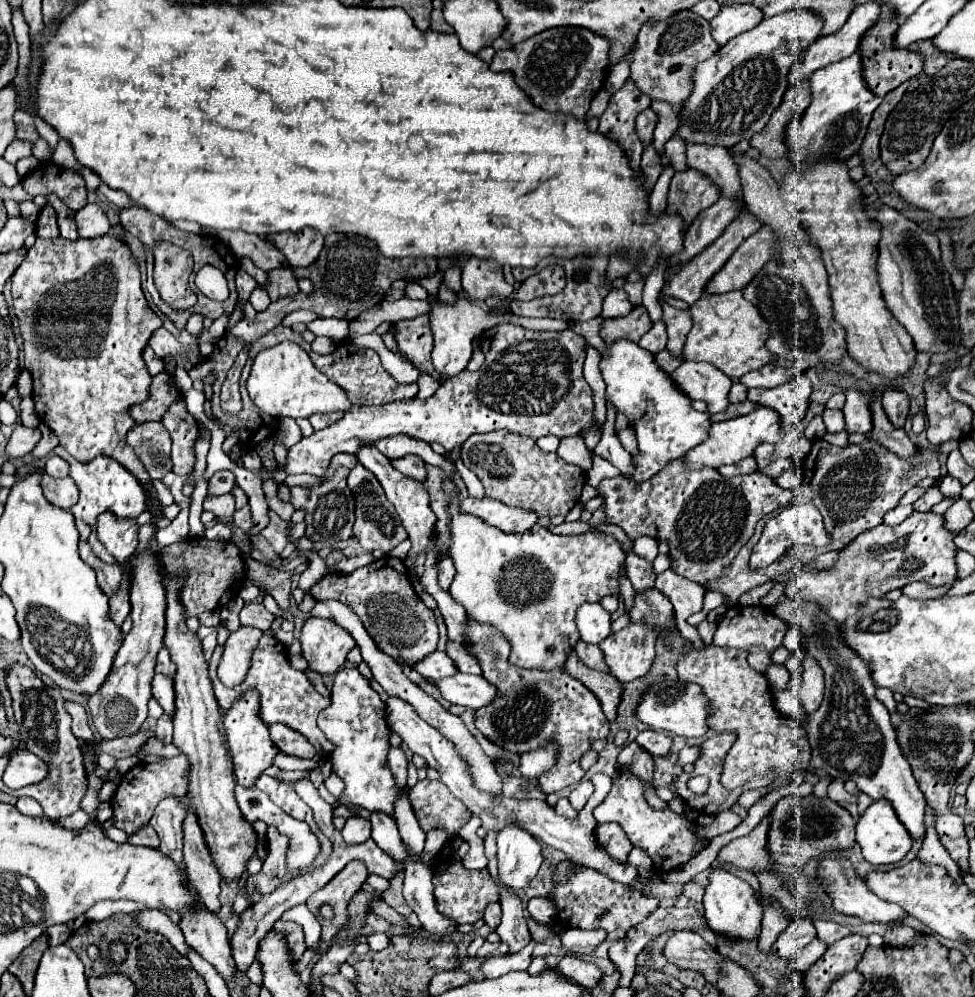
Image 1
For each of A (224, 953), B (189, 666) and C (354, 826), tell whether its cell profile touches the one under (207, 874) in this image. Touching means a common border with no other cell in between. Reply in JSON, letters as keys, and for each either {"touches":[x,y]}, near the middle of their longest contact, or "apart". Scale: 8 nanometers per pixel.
{"A":{"touches":[206,907]},"B":{"touches":[207,846]},"C":"apart"}

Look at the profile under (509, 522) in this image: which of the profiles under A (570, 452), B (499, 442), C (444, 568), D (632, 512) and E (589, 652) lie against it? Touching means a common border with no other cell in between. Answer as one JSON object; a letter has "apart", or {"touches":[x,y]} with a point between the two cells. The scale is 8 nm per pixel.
{"A":"apart","B":{"touches":[512,505]},"C":"apart","D":"apart","E":"apart"}

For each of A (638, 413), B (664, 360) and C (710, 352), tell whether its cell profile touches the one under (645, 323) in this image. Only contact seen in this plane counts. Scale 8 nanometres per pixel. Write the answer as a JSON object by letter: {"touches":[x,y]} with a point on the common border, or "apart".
{"A":{"touches":[613,340]},"B":"apart","C":"apart"}

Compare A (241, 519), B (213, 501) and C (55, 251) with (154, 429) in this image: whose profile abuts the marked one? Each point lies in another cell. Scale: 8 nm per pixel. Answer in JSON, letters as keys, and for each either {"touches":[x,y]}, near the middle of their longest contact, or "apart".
{"A":"apart","B":"apart","C":{"touches":[135,454]}}

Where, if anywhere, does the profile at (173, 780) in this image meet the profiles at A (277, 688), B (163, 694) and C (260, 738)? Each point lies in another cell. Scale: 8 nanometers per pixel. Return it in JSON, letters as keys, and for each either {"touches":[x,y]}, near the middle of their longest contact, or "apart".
{"A":"apart","B":"apart","C":"apart"}

